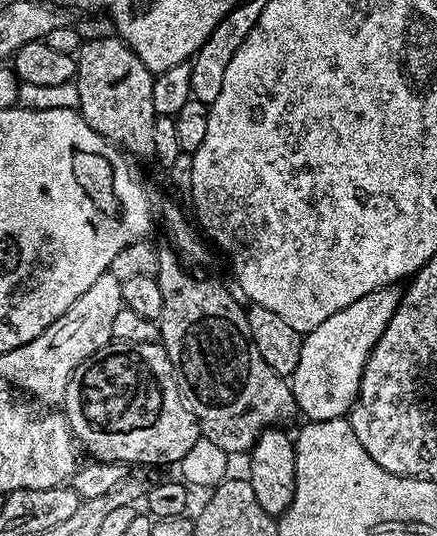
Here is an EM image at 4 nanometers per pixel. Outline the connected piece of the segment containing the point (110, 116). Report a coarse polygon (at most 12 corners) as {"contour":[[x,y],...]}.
{"contour":[[117,35],[78,47],[77,111],[149,161],[155,73]]}

